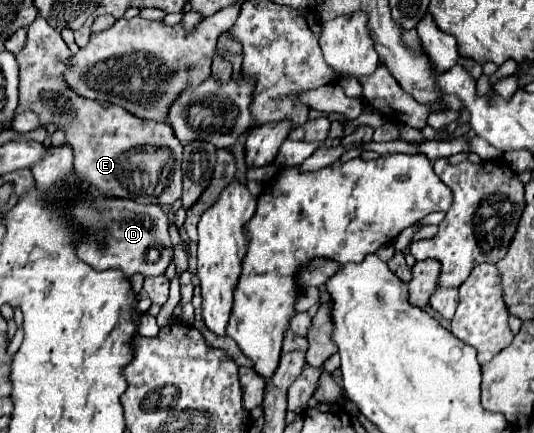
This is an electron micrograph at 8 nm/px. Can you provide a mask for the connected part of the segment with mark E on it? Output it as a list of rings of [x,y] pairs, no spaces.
[[[36,16],[36,20],[28,26],[28,40],[26,46],[16,54],[16,60],[20,64],[20,104],[18,114],[24,114],[26,110],[34,112],[40,118],[42,126],[54,124],[56,128],[64,130],[66,142],[70,144],[74,152],[74,172],[80,180],[86,184],[96,186],[100,192],[120,198],[130,198],[140,204],[172,204],[182,194],[182,176],[180,176],[180,152],[182,144],[174,138],[174,132],[170,126],[164,126],[160,122],[146,122],[130,112],[124,112],[124,108],[102,108],[98,100],[88,100],[84,96],[78,96],[76,90],[72,90],[64,78],[64,74],[70,70],[68,60],[72,58],[72,52],[68,44],[62,40],[60,32],[52,28],[42,16]]]

